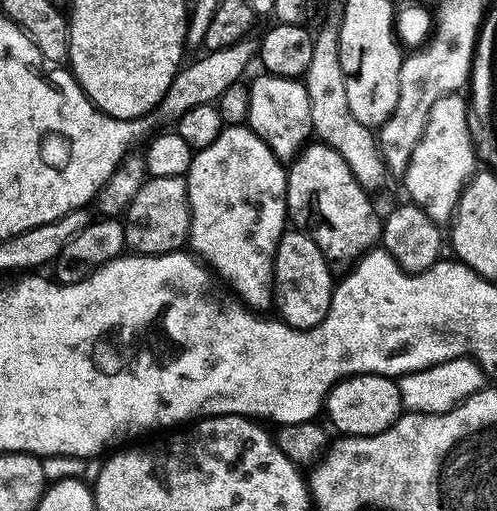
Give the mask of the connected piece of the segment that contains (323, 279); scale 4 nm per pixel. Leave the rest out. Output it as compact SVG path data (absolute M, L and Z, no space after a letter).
M287 229L281 234L275 249L273 262L273 289L275 292L275 311L281 322L300 331L319 325L331 309L331 297L335 286L334 268L325 254L311 241L306 231Z

